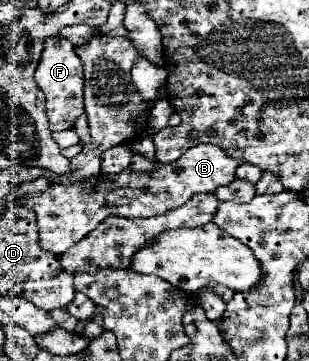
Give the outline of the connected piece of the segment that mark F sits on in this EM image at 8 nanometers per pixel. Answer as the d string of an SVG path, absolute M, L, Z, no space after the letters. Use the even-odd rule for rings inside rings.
M52 36L44 40L44 52L38 62L36 84L46 94L46 114L50 120L50 130L66 130L72 128L76 118L82 114L82 100L84 100L84 78L82 78L82 60L74 50L74 44L68 38Z

